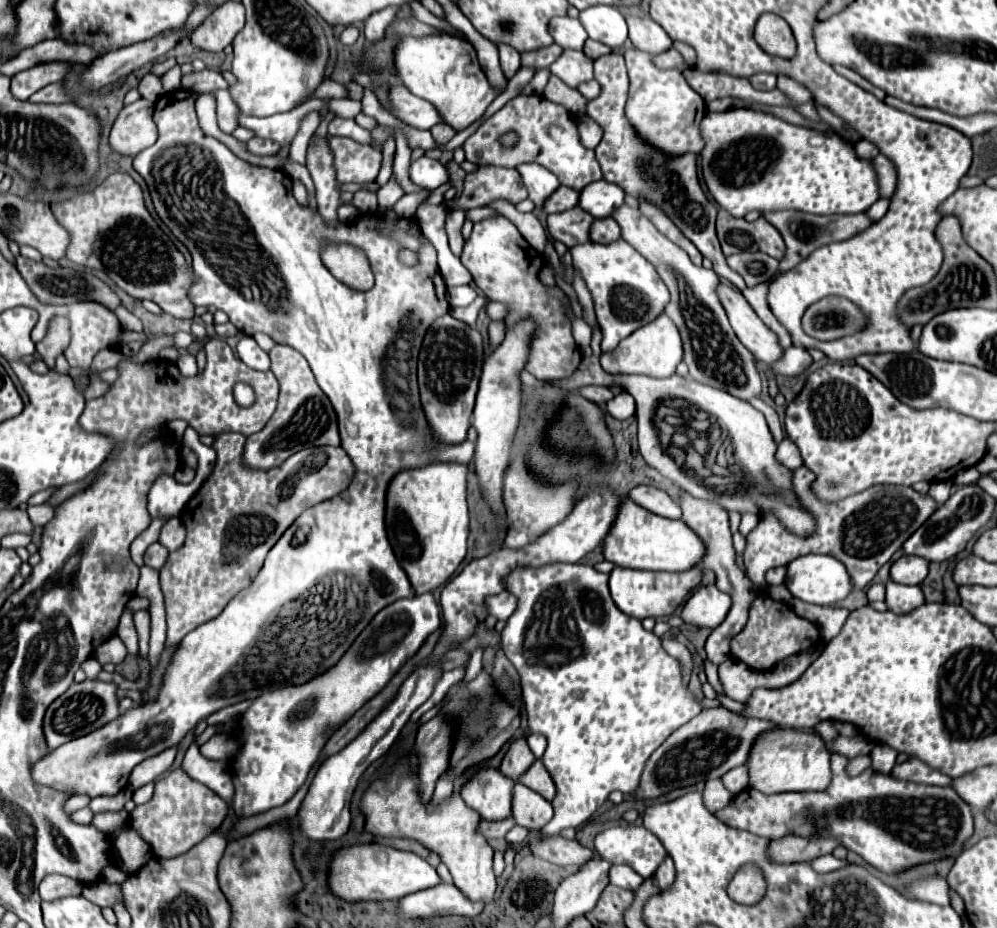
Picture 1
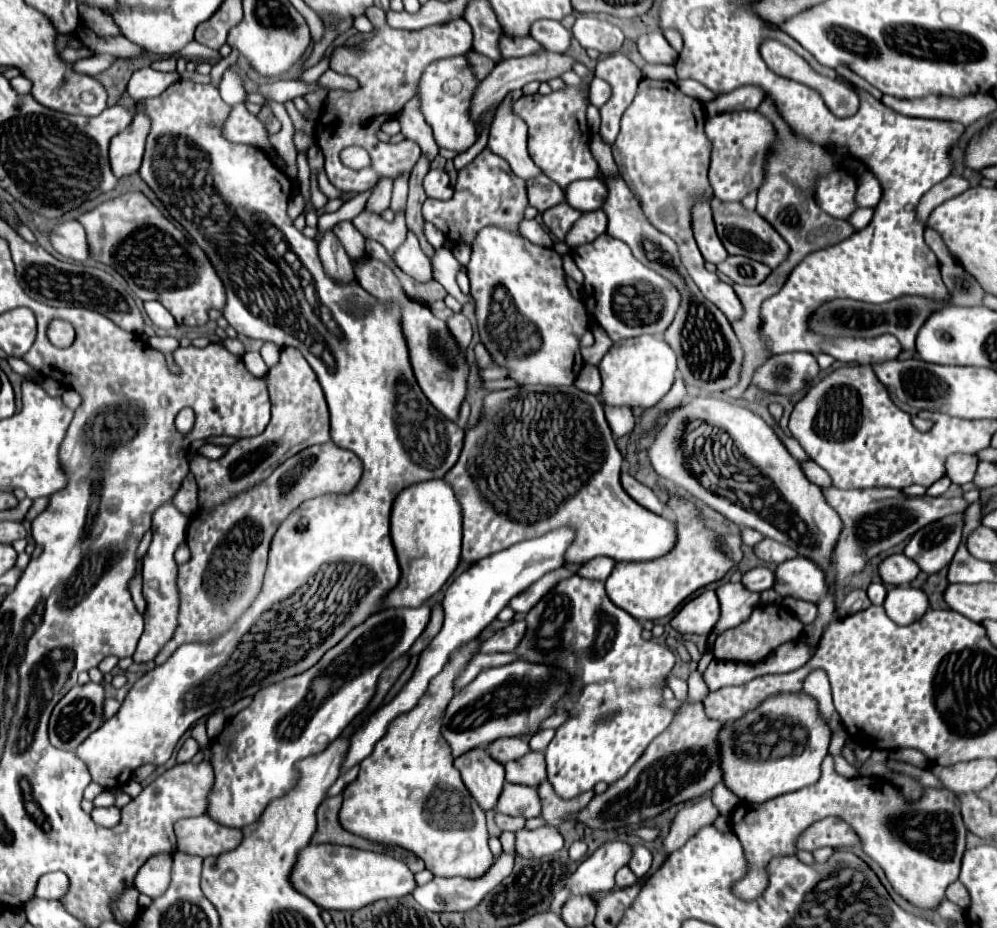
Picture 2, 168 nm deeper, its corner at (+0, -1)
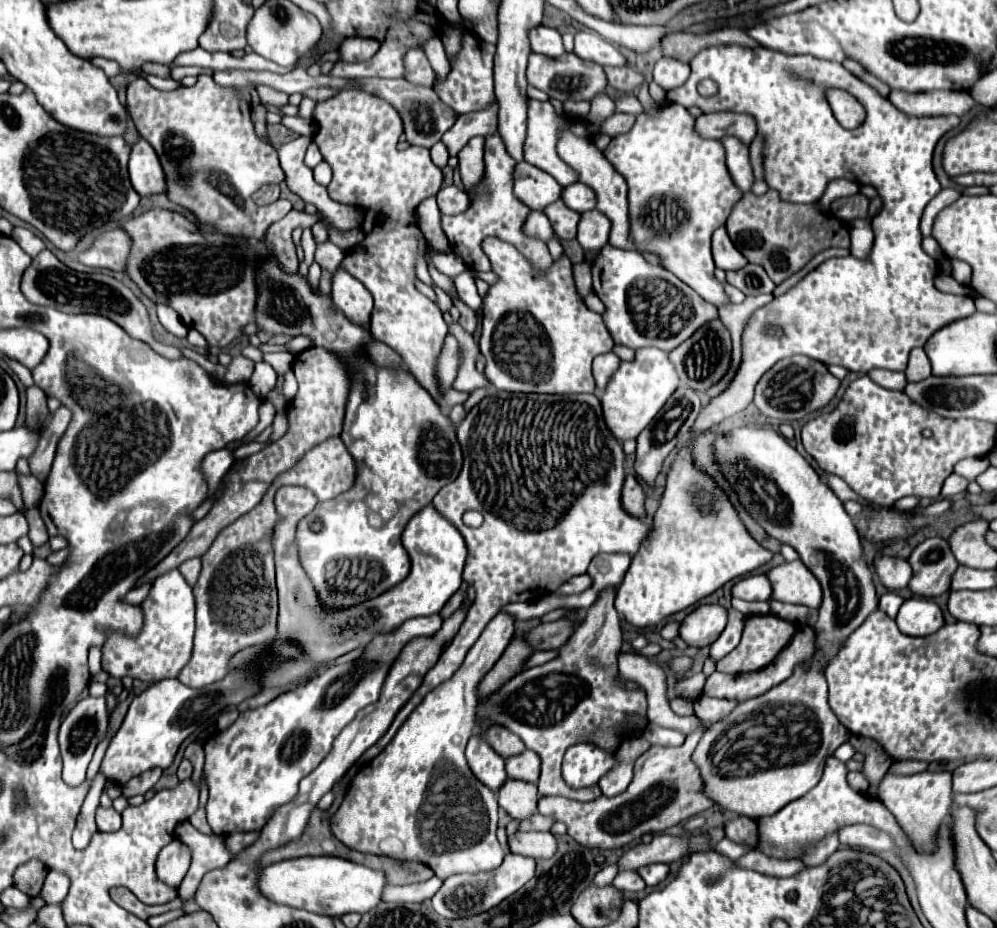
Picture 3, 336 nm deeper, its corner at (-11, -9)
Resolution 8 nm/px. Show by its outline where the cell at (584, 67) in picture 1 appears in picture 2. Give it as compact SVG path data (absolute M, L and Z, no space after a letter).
M589 70L589 74L585 78L581 78L581 86L565 86L557 92L551 92L549 96L521 96L515 104L513 104L513 114L517 114L519 118L525 120L525 124L529 126L529 156L533 158L533 162L561 188L567 188L571 182L575 180L585 180L585 178L597 178L599 174L599 166L591 154L591 130L586 119L587 110L587 88L593 80L595 72Z

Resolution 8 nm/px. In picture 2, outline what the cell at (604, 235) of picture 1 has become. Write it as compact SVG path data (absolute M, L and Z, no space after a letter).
M603 210L587 212L587 214L581 214L581 220L577 220L577 224L571 228L571 232L567 236L567 244L571 248L577 244L587 244L605 232L607 232L605 212Z

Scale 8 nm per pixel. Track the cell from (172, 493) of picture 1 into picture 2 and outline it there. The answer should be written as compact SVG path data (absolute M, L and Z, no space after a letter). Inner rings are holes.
M171 502L163 504L169 506L167 512L157 510L153 516L153 540L151 546L143 558L143 598L147 600L147 612L145 612L145 632L137 644L135 662L149 662L157 656L157 652L163 648L165 640L171 640L173 628L177 628L177 564L173 558L173 552L181 542L185 542L185 532L189 518L183 516ZM183 520L183 522L175 522Z

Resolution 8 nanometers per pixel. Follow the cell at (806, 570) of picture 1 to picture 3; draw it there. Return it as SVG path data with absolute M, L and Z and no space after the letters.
M802 560L784 562L774 566L766 572L772 584L770 600L788 602L788 604L802 604L816 610L822 602L822 588L812 576L812 572L802 564Z

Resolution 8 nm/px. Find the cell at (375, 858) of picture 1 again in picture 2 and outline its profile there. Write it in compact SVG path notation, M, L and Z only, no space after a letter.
M311 844L301 850L301 860L293 868L293 886L325 910L359 910L377 900L403 898L417 888L417 882L409 866L389 854L337 844Z

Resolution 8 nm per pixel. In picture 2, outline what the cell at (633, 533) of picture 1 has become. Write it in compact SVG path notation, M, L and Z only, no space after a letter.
M517 386L491 392L485 398L483 420L467 432L463 452L445 476L463 506L461 558L477 562L501 548L525 538L543 536L565 524L577 528L577 540L573 548L569 548L569 554L565 554L567 562L587 562L597 556L607 556L615 562L649 562L663 558L677 544L677 526L641 508L623 490L621 464L623 456L615 446L597 396L581 392L575 386Z

